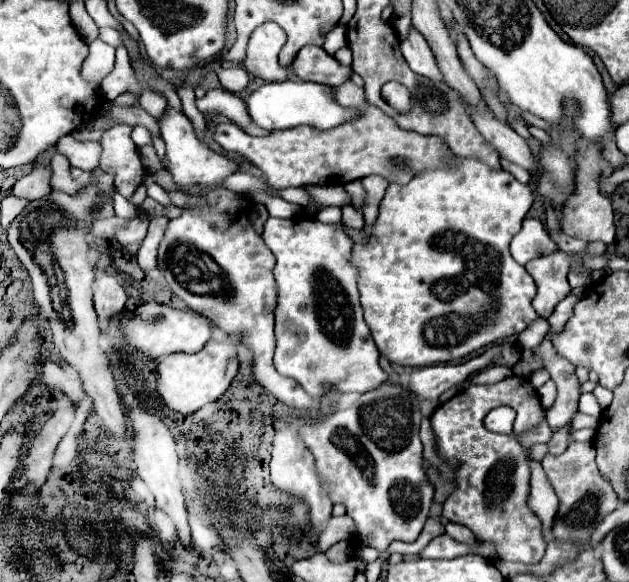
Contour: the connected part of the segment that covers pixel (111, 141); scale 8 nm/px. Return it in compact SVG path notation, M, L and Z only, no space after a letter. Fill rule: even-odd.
M115 126L107 130L101 136L101 160L99 168L103 172L111 172L115 176L115 186L119 186L119 194L125 198L131 198L135 188L143 182L143 176L147 174L137 146L133 140L129 140L131 128L129 126ZM139 168L141 168L141 180L139 180Z

